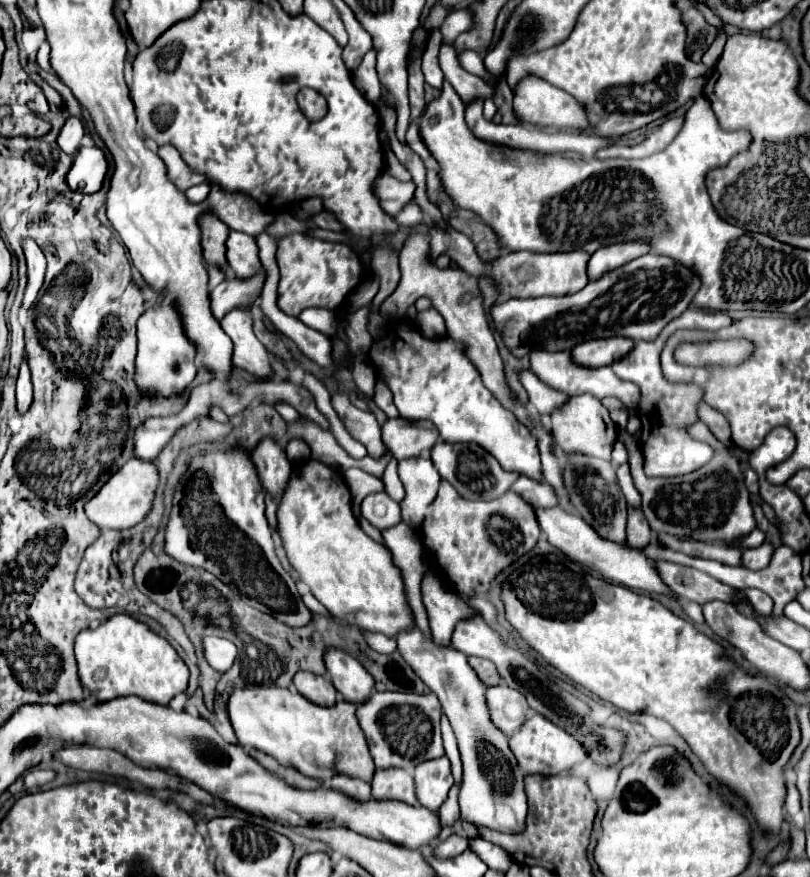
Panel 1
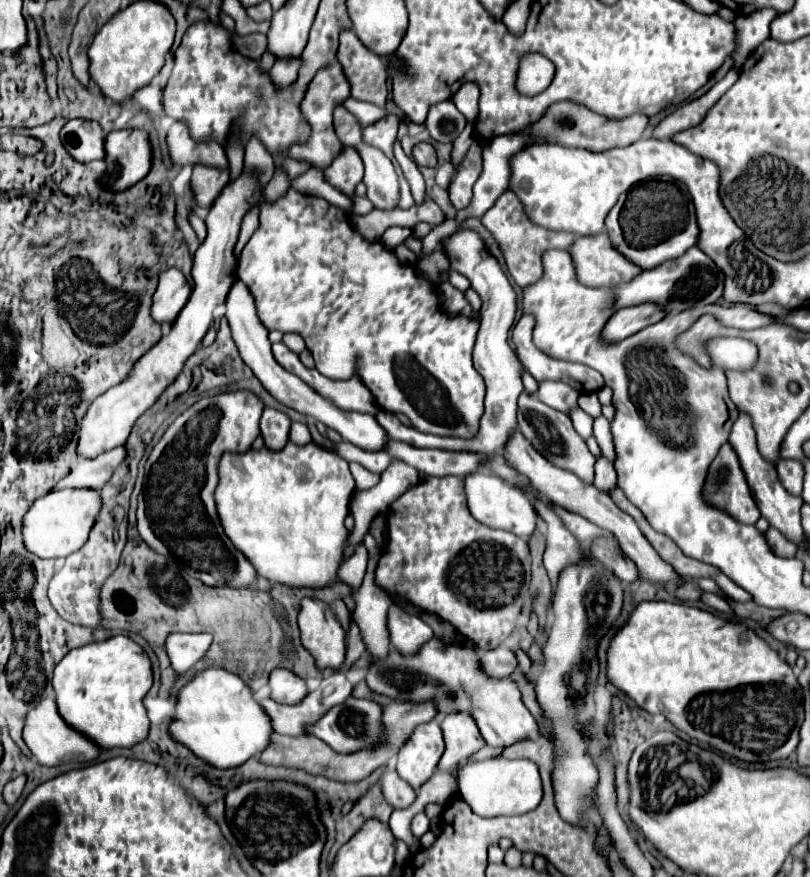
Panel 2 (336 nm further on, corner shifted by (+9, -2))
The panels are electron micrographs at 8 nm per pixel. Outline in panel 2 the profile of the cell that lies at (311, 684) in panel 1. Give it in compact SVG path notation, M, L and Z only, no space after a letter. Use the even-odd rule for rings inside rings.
M275 668L271 672L269 686L271 686L271 698L275 698L279 704L299 704L303 696L307 696L307 686L303 678L283 668Z

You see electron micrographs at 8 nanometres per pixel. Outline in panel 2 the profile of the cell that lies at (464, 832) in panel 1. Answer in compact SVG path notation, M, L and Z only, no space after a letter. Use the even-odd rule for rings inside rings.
M419 812L415 818L413 818L413 824L411 824L411 830L417 838L421 838L427 830L429 830L429 818L425 812Z

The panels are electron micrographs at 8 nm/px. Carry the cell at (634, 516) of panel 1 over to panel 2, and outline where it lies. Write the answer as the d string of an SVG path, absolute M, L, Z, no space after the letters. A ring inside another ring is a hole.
M599 456L595 462L595 482L593 482L599 490L607 492L611 488L617 486L617 474L615 468L611 464L611 460L607 460L605 456Z

